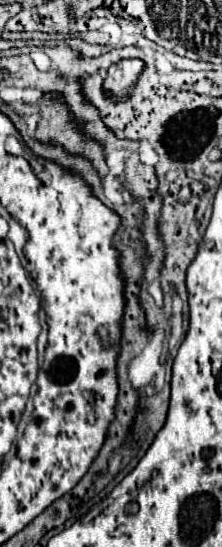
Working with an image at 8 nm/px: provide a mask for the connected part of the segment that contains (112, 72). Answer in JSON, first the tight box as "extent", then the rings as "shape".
{"extent":[103,59,143,99],"shape":[[[139,59],[131,61],[121,61],[117,65],[111,65],[107,71],[107,79],[103,83],[105,91],[109,95],[117,95],[121,99],[127,97],[127,91],[135,85],[139,71],[143,69],[143,63]]]}

